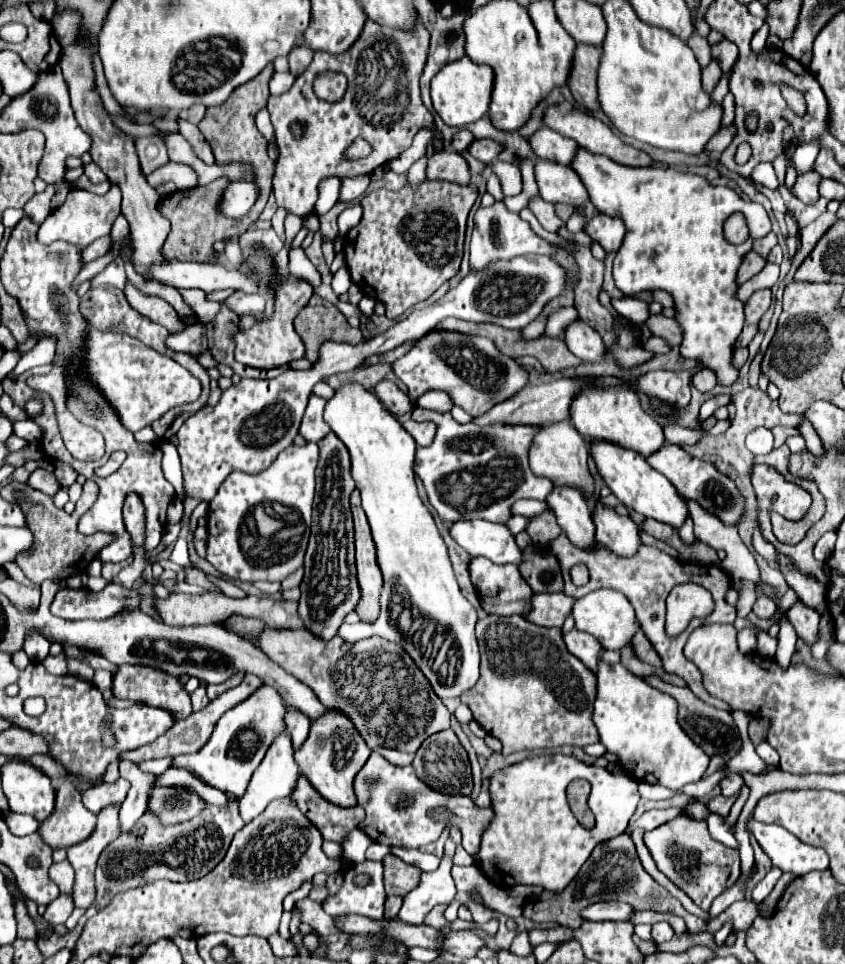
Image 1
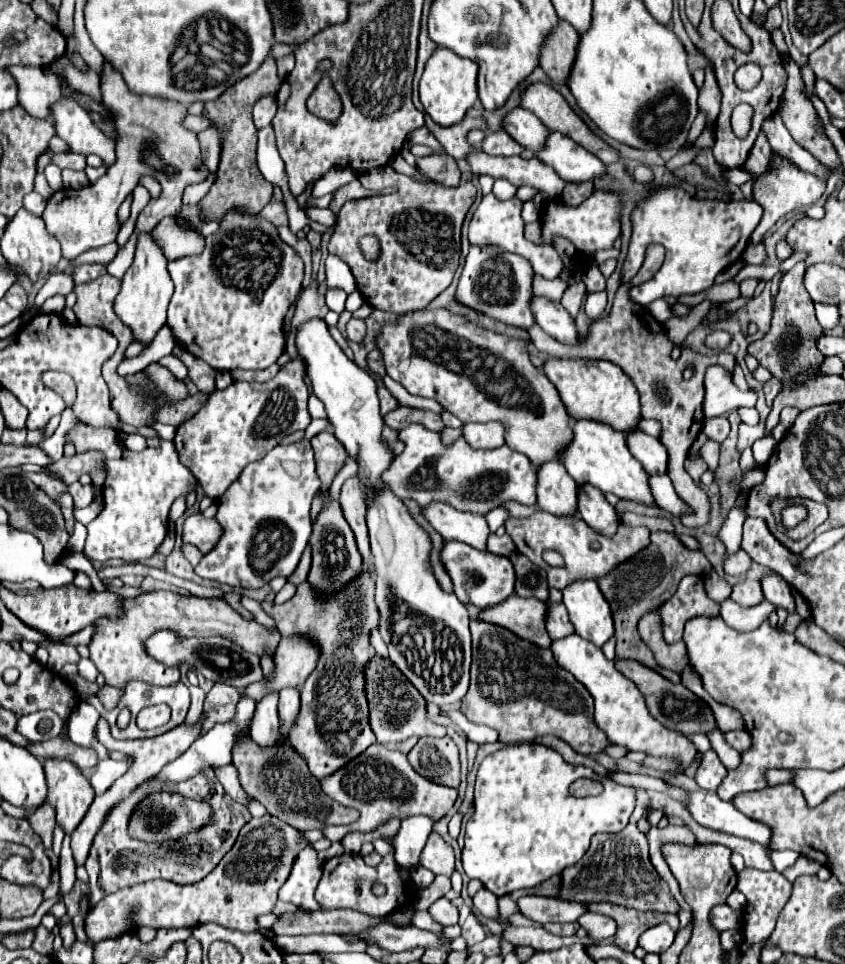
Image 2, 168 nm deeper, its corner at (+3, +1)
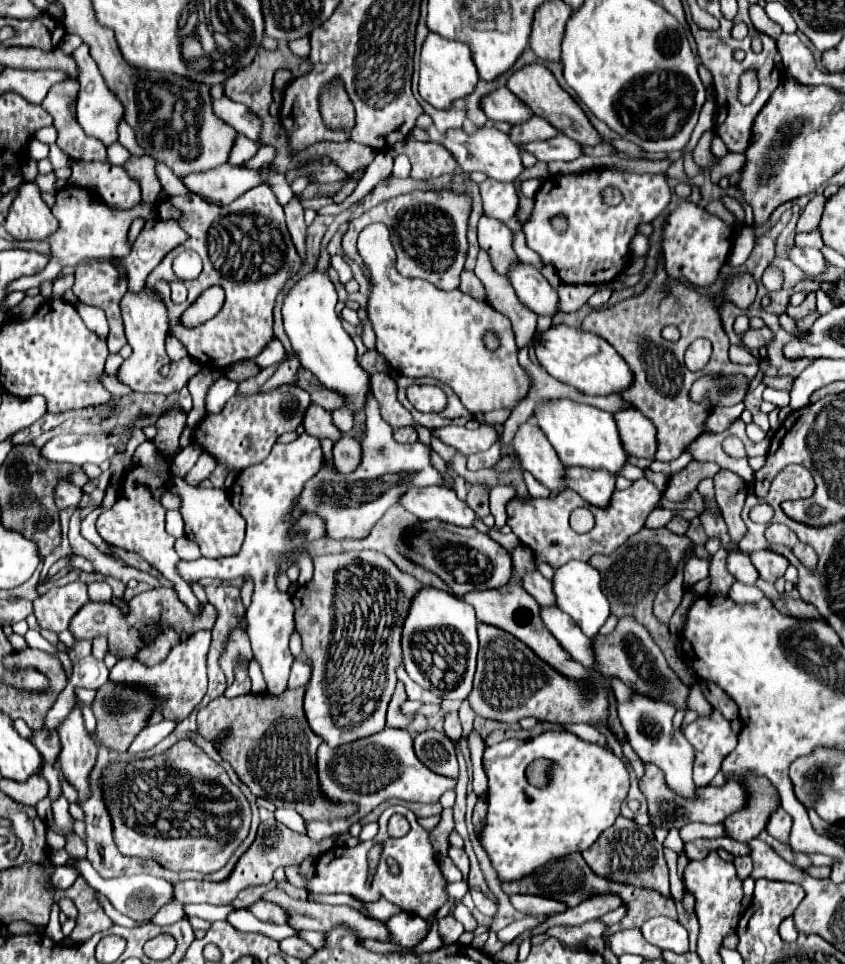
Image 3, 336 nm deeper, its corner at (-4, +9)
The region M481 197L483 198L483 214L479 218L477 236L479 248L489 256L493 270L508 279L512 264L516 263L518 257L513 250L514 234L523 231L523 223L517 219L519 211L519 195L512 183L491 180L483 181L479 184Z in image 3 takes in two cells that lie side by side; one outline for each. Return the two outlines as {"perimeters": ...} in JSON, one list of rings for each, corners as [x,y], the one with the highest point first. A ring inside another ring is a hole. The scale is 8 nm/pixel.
{"perimeters":[[[[491,180],[479,184],[483,198],[483,214],[503,223],[514,234],[523,231],[523,223],[517,219],[519,195],[512,183]]],[[[486,216],[479,218],[477,229],[480,250],[489,256],[493,270],[508,279],[512,264],[518,260],[513,250],[514,233],[503,223]]]]}

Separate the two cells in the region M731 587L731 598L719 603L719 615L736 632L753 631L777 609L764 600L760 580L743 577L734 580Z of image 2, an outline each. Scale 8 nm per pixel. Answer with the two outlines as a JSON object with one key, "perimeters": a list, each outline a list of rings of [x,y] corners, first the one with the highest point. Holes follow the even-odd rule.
{"perimeters":[[[[743,577],[734,580],[731,587],[731,598],[735,603],[740,604],[743,607],[758,605],[764,600],[760,580],[757,581],[757,579]]],[[[732,598],[719,603],[720,616],[726,625],[736,629],[736,632],[747,632],[756,629],[763,621],[768,620],[769,616],[777,608],[770,601],[762,600],[758,605],[743,607],[733,601]]]]}

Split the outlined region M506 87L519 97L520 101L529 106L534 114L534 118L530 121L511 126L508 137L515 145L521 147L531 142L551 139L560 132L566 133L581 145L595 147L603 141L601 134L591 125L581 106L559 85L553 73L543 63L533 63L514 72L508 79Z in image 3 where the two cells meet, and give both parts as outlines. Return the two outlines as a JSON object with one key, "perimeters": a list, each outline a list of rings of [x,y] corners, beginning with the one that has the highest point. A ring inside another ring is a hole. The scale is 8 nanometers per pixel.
{"perimeters":[[[[533,63],[514,72],[508,79],[506,87],[516,97],[519,97],[520,101],[523,101],[532,109],[534,116],[545,118],[557,131],[566,133],[567,136],[572,137],[579,144],[595,147],[603,141],[601,134],[591,125],[581,106],[559,85],[553,73],[543,63]]],[[[534,116],[530,121],[526,121],[522,125],[511,126],[508,131],[509,140],[515,145],[522,146],[530,144],[531,142],[551,139],[558,135],[560,131],[557,131],[555,127],[552,127],[548,120],[538,116]]]]}

